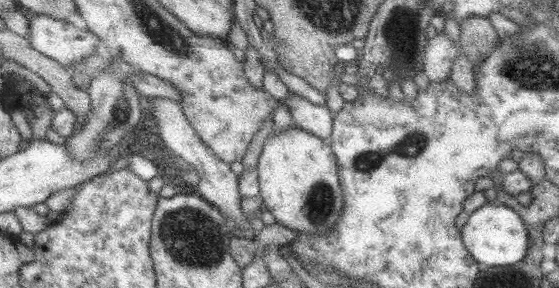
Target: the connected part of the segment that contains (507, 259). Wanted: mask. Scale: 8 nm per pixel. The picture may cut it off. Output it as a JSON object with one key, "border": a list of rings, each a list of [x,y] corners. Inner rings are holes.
{"border":[[[505,200],[488,202],[477,208],[461,226],[461,241],[465,250],[487,267],[509,267],[522,260],[528,242],[527,231],[513,203]]]}

